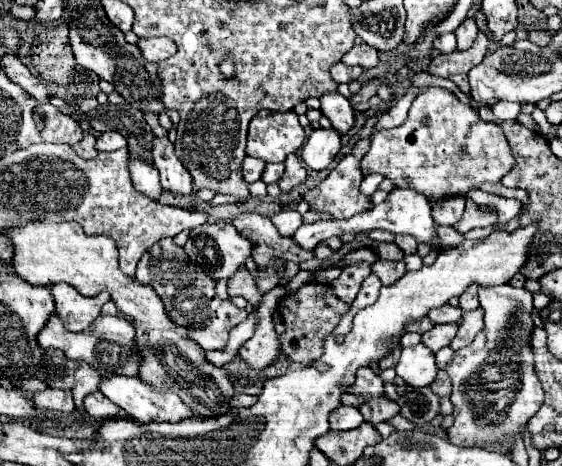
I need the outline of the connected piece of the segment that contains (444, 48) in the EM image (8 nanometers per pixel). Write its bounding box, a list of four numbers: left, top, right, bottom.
[434,34,456,54]

